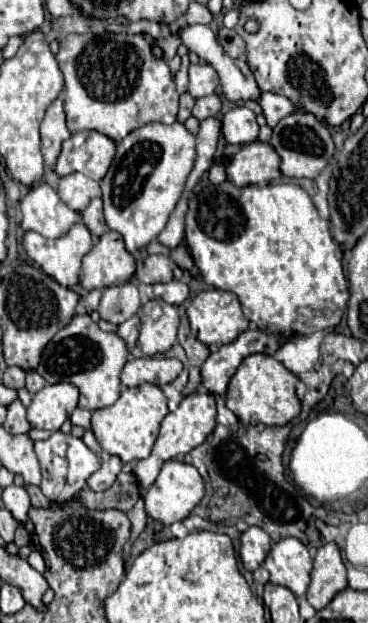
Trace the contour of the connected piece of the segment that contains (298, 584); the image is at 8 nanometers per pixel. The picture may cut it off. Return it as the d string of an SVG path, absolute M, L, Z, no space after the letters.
M287 537L275 543L261 567L269 571L271 583L291 589L297 597L305 595L311 573L311 557L299 539Z

